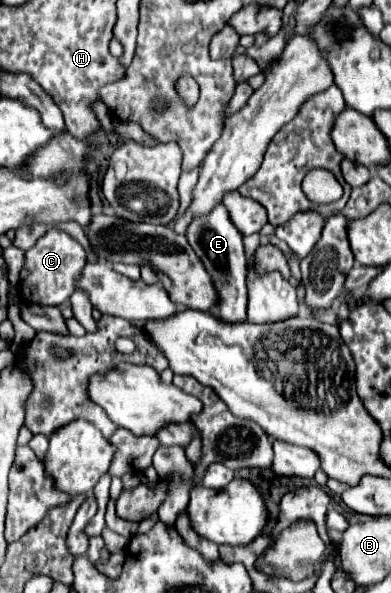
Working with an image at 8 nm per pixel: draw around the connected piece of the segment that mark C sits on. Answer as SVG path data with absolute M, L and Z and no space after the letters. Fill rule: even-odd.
M50 228L34 248L26 252L26 262L20 272L20 298L28 304L40 306L60 306L74 292L74 280L80 276L82 266L86 264L84 248L64 230Z

